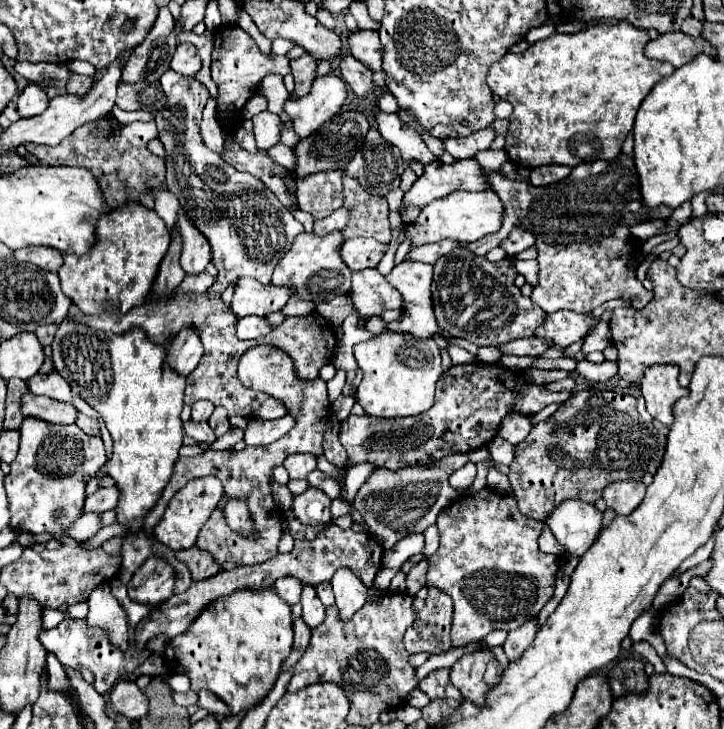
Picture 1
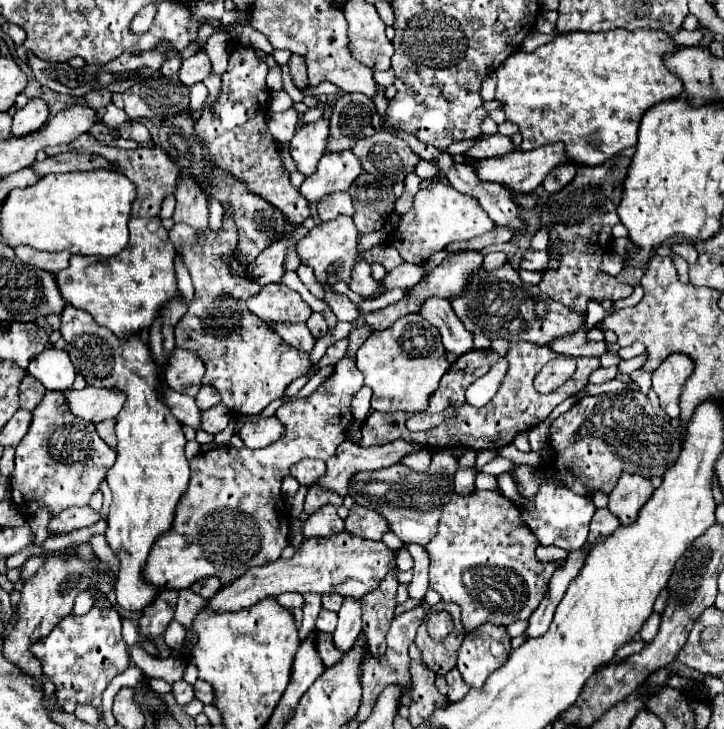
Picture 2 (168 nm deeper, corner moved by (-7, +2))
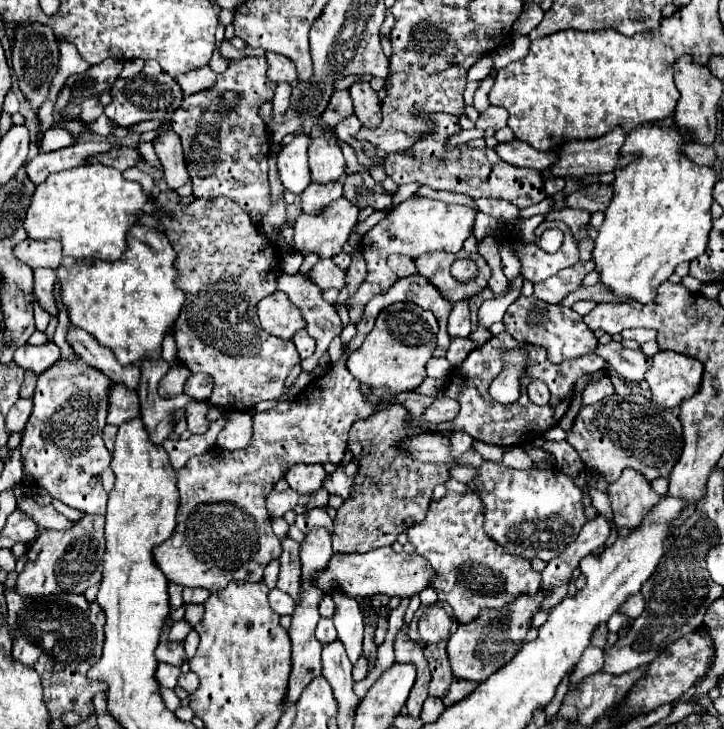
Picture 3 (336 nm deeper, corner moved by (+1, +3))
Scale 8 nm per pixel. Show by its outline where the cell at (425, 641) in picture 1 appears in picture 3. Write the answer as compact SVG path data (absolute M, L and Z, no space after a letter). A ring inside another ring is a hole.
M424 645L424 657L428 659L428 667L432 673L430 695L436 695L442 699L452 681L452 671L446 657L446 649L438 649L438 647L444 647L444 645Z

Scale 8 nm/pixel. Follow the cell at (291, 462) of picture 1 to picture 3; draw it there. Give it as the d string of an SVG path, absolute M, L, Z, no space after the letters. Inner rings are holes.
M296 463L286 473L286 481L300 495L314 493L324 483L324 477L326 477L326 471L322 465L306 465L306 463Z

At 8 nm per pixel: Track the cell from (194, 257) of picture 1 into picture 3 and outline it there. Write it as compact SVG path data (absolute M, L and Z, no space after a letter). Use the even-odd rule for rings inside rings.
M168 131L162 137L158 137L154 141L154 149L156 149L156 155L162 163L164 181L168 185L168 189L178 189L178 187L190 183L184 155L182 155L182 145L180 145L180 139L176 137L174 131Z

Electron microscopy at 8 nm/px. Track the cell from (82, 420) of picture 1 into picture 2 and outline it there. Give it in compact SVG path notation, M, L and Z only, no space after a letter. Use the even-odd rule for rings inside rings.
M102 422L102 424L96 424L100 438L104 438L104 440L108 442L108 446L112 446L112 448L116 446L116 434L114 434L114 426L116 426L116 422Z

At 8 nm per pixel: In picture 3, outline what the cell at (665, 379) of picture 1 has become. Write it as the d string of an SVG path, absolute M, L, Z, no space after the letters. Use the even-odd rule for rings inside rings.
M658 351L652 357L652 369L646 373L646 381L652 391L652 401L660 407L672 409L698 391L702 363L676 351Z

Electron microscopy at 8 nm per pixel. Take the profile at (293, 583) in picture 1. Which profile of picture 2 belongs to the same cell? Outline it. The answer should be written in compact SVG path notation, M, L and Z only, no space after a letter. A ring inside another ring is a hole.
M278 594L276 596L276 600L284 606L284 608L288 608L288 610L294 610L294 608L300 608L302 604L304 604L304 600L302 600L302 594Z

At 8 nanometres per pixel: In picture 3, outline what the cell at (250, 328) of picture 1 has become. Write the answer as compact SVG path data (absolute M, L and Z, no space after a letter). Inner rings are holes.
M306 329L296 333L296 337L292 337L292 343L296 345L302 359L306 359L306 357L310 357L314 353L314 339L306 333Z

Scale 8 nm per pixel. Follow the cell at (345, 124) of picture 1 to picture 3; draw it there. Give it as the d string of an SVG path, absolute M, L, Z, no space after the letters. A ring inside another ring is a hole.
M334 91L328 103L328 109L322 113L322 121L334 129L340 121L348 119L354 115L354 105L352 105L352 97L348 91Z

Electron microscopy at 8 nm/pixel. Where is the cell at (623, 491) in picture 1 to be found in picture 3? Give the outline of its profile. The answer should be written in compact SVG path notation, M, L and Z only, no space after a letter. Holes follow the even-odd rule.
M624 469L620 479L608 485L606 495L612 503L614 523L628 529L636 527L648 509L660 501L646 477L634 469Z

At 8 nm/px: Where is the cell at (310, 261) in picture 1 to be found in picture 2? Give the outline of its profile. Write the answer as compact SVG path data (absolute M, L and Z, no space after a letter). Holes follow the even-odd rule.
M340 216L330 222L320 222L310 232L306 232L306 236L298 240L298 256L300 256L300 262L314 268L318 282L336 284L338 280L342 280L348 284L352 266L356 262L356 246L358 246L358 230L352 218Z

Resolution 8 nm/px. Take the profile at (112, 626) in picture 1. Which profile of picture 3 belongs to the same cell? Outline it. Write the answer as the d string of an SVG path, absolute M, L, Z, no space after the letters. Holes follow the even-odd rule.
M158 663L158 669L156 669L156 679L162 687L168 687L168 689L174 689L176 687L176 681L178 681L178 675L180 675L180 669L176 665L170 665L170 663Z

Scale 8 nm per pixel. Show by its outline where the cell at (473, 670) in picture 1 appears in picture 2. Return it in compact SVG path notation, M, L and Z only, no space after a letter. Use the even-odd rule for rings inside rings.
M488 622L472 630L472 634L466 634L458 650L458 670L464 682L472 688L480 688L486 678L508 660L510 650L510 636L504 626Z

